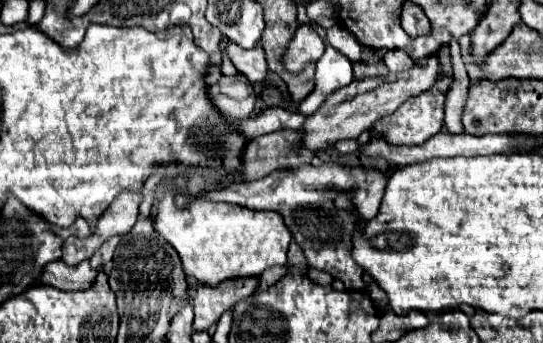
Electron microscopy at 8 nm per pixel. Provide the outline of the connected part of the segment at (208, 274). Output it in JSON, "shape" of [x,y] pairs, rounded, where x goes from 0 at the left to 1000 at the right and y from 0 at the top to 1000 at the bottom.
{"shape":[[[308,557],[304,574],[285,586],[285,668],[322,720],[341,796],[359,819],[396,837],[414,813],[477,808],[492,778],[529,767],[536,673],[521,650],[521,627],[374,580],[359,580],[341,609],[326,609],[319,586],[322,563]]]}

